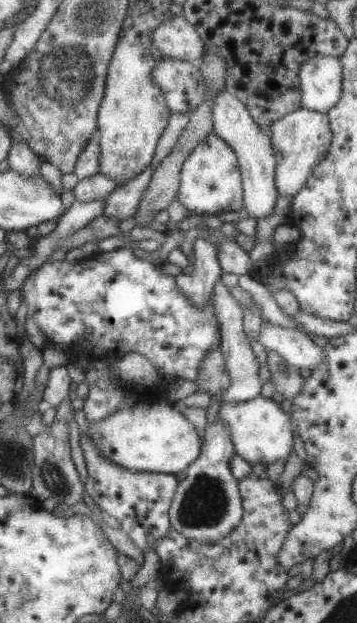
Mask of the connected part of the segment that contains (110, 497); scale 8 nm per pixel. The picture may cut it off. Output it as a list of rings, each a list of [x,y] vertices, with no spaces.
[[[82,439],[80,443],[86,472],[88,477],[84,484],[84,492],[97,502],[98,508],[104,517],[116,524],[137,548],[146,555],[152,556],[152,544],[168,533],[170,522],[168,519],[169,505],[171,504],[178,480],[173,474],[160,472],[131,472],[119,468],[110,460],[105,460],[98,455],[96,446]]]

